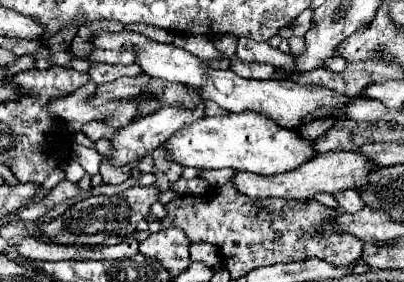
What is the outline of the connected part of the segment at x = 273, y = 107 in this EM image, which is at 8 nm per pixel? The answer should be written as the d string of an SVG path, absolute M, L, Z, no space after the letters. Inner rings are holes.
M96 32L94 38L96 48L124 48L124 46L134 46L138 48L138 66L154 76L154 78L164 78L168 82L180 82L192 90L196 90L204 100L212 100L218 106L222 106L228 112L244 112L244 110L256 110L256 112L266 112L266 116L274 116L280 124L286 124L286 128L294 128L294 124L304 124L302 120L310 116L332 116L336 114L336 108L344 106L348 96L338 96L330 90L324 88L314 88L314 86L302 86L294 84L290 80L246 80L234 74L230 68L228 70L214 70L210 68L204 60L198 56L174 46L174 44L158 44L152 42L136 32Z

